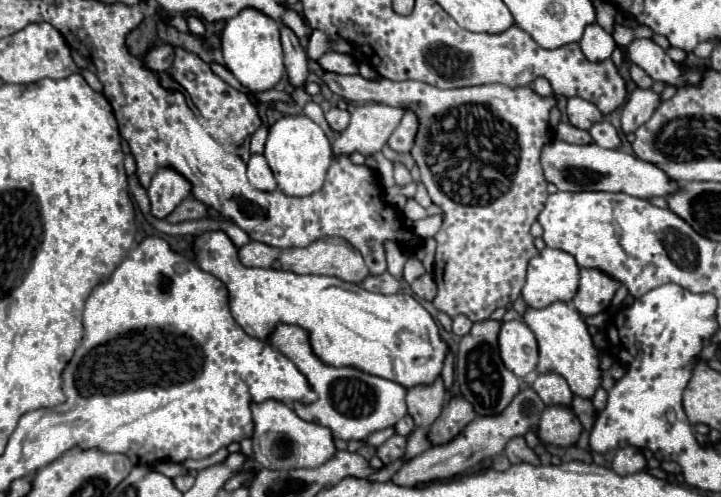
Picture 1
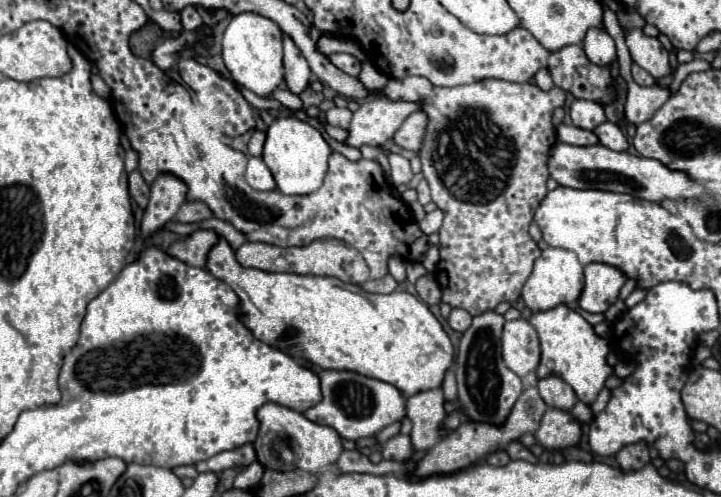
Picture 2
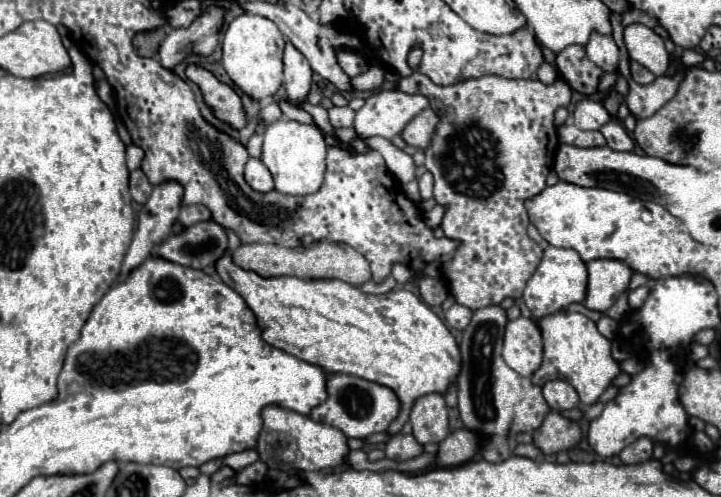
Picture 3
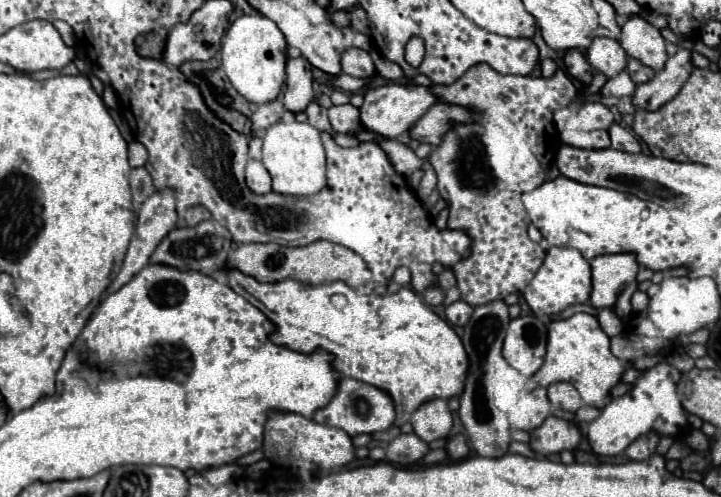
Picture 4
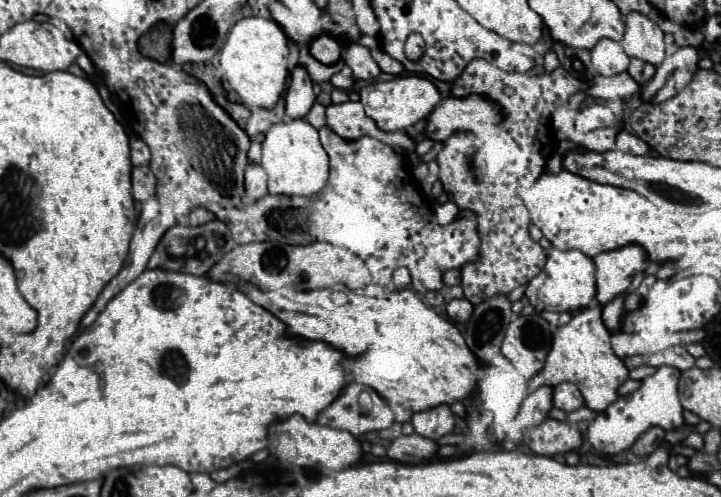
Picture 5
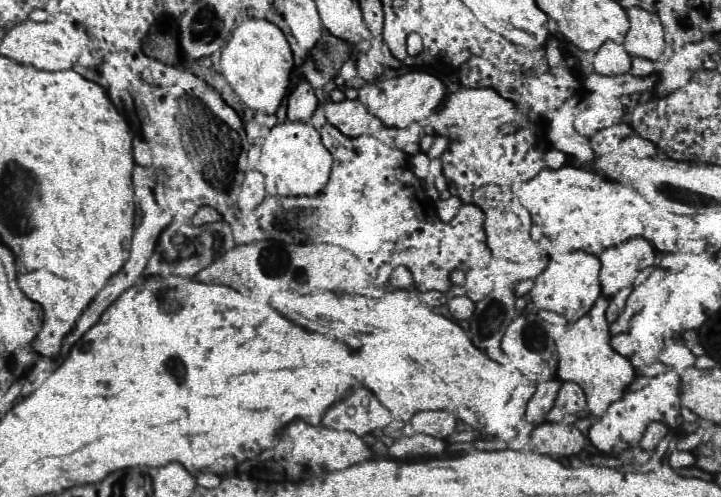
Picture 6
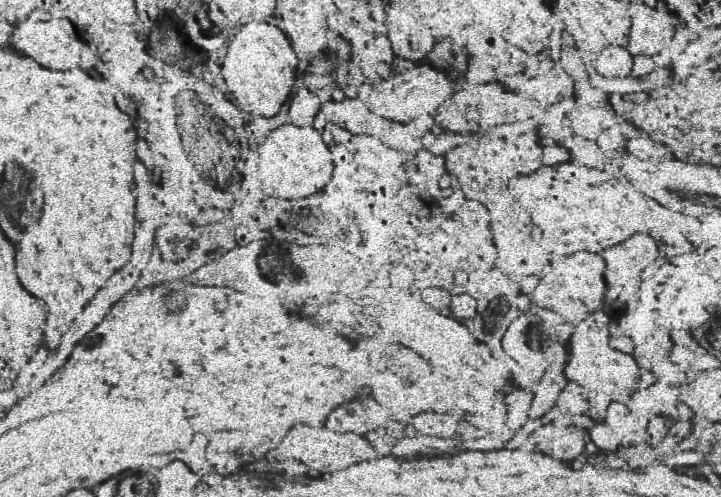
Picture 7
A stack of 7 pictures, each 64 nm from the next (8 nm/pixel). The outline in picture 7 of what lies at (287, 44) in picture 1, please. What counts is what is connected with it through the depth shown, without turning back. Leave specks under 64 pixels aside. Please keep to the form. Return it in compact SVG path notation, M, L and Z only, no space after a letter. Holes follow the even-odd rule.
M302 88L294 94L290 102L290 112L288 112L288 122L296 126L310 126L316 114L320 112L320 100L316 94L310 90Z

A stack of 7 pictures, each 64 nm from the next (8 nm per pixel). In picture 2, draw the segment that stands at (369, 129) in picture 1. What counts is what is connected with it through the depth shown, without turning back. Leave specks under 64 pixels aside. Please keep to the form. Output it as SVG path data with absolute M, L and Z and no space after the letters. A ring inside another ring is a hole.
M376 96L372 100L366 100L352 116L352 124L348 128L350 138L346 140L346 144L356 148L360 148L362 144L382 146L394 136L402 122L420 108L420 102L390 100L388 96Z

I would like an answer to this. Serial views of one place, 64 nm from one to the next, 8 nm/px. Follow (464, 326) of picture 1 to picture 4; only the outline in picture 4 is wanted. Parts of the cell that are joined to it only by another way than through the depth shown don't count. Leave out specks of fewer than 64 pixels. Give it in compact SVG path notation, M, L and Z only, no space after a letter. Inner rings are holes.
M458 300L458 302L454 302L454 304L450 304L450 306L446 308L446 318L448 318L454 326L464 326L464 324L470 320L470 316L472 316L472 306L468 306L468 304L462 302L462 300Z

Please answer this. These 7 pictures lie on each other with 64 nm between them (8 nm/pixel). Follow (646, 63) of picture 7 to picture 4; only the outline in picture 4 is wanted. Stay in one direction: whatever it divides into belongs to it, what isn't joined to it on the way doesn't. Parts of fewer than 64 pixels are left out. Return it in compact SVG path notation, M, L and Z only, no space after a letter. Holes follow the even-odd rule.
M628 58L628 74L630 78L636 82L636 84L644 84L648 82L656 72L650 68L650 66L644 66L642 62L638 62L636 58Z

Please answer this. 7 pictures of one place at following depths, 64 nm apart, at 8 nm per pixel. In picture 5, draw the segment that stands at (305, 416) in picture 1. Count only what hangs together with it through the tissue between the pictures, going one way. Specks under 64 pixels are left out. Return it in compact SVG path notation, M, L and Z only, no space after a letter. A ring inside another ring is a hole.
M350 382L342 396L338 396L326 410L320 412L318 422L322 426L360 436L366 432L390 428L394 414L372 388Z

